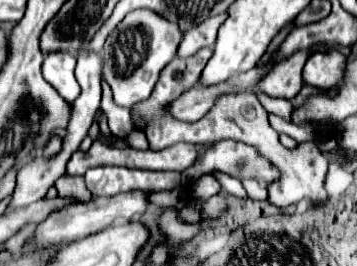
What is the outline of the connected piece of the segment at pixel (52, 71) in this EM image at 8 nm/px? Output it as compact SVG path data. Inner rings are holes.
M51 52L45 56L45 62L43 62L43 78L69 104L81 94L81 88L73 72L73 64L75 64L75 56L71 56L69 52Z

